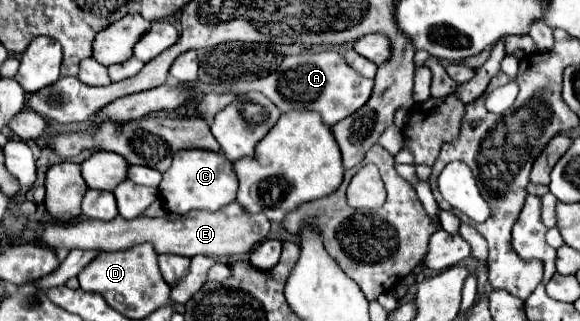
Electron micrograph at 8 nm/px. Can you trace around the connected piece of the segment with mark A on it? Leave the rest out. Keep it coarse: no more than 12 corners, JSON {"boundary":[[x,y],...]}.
{"boundary":[[341,53],[285,57],[253,81],[283,113],[315,111],[325,125],[371,95]]}

